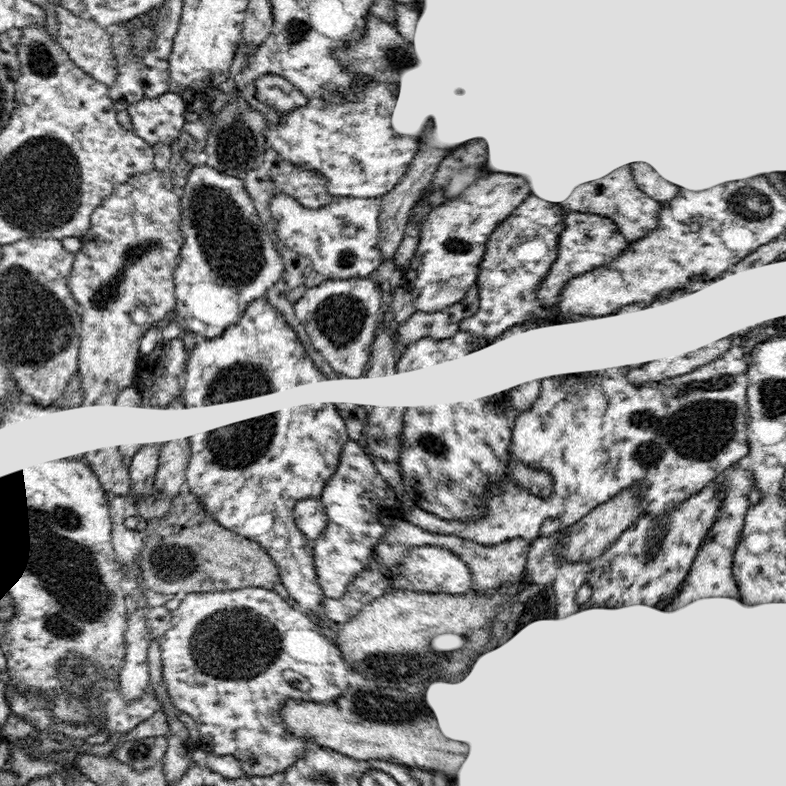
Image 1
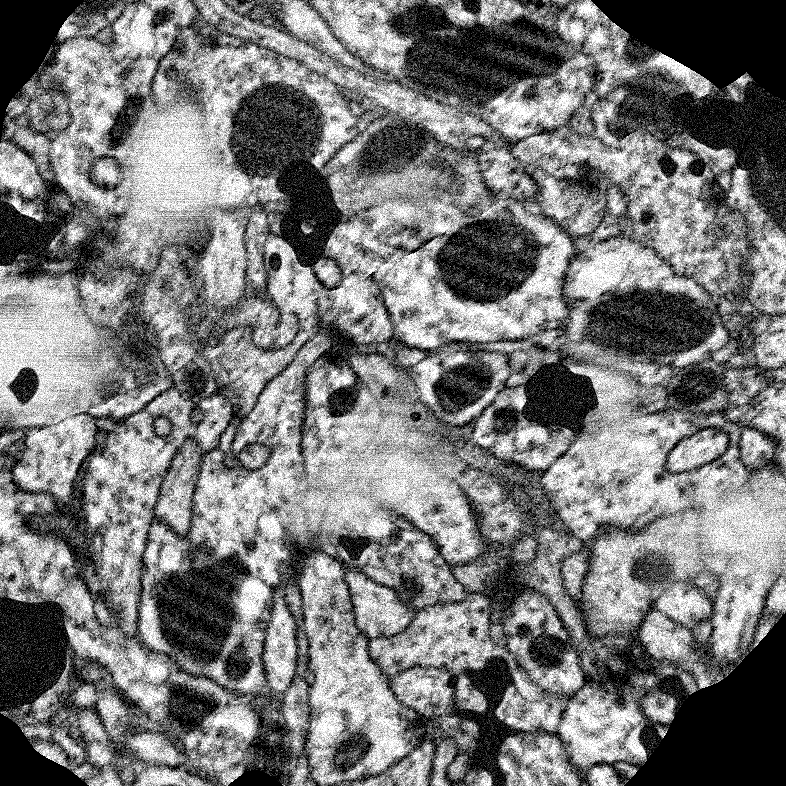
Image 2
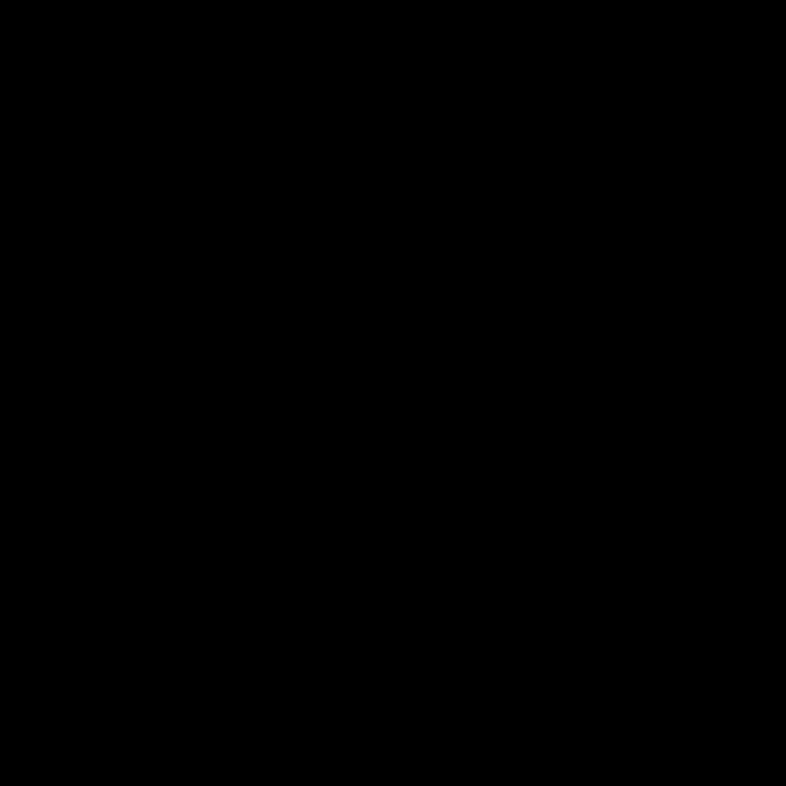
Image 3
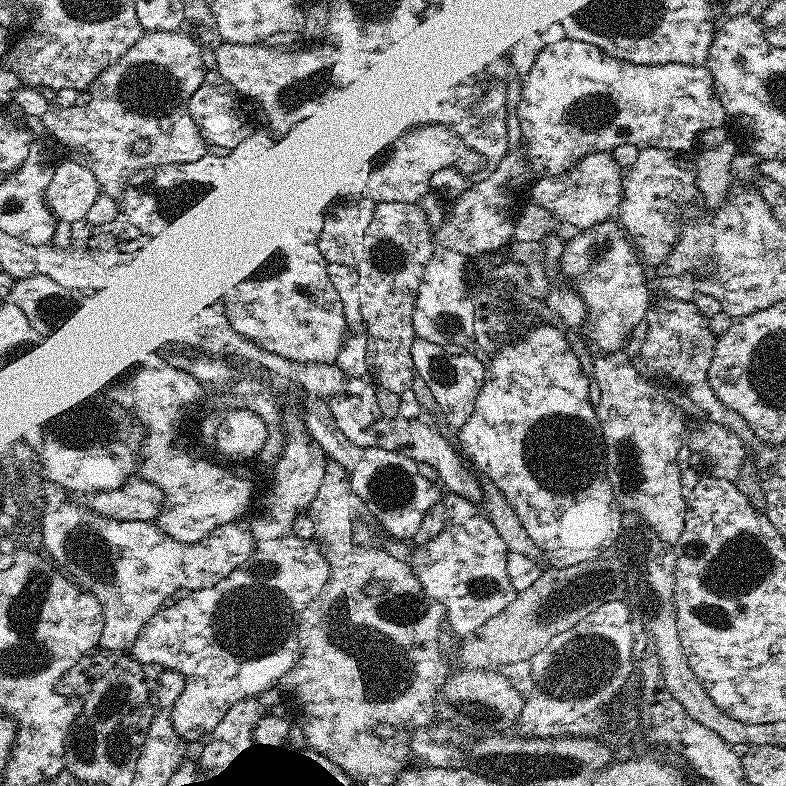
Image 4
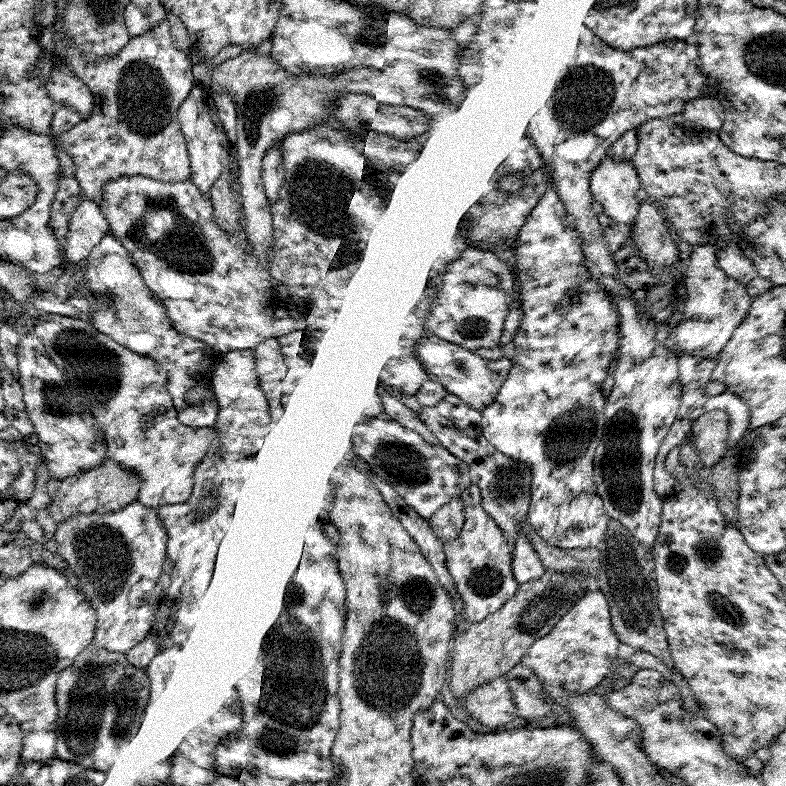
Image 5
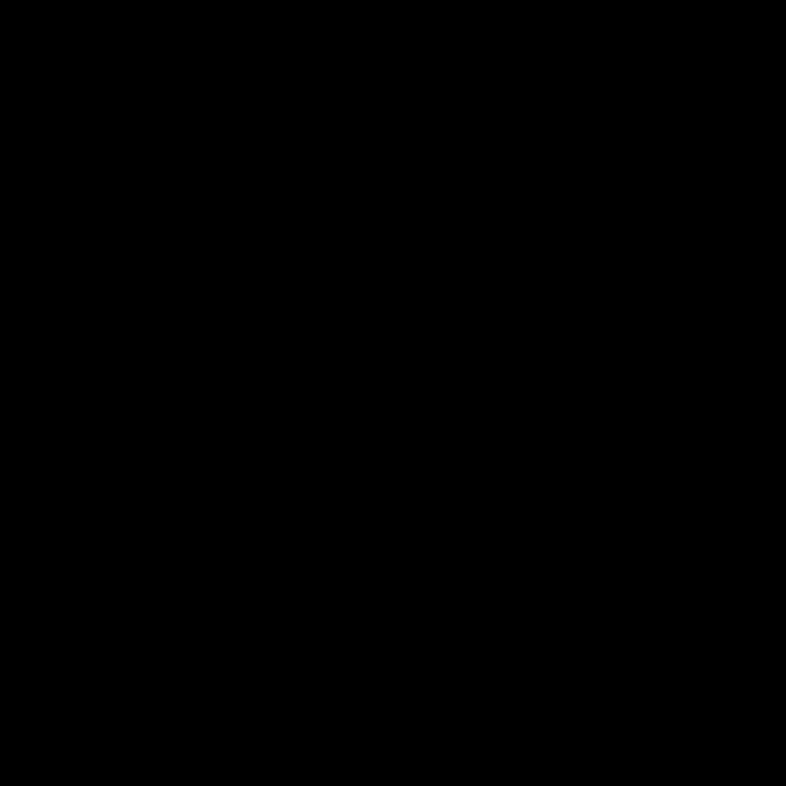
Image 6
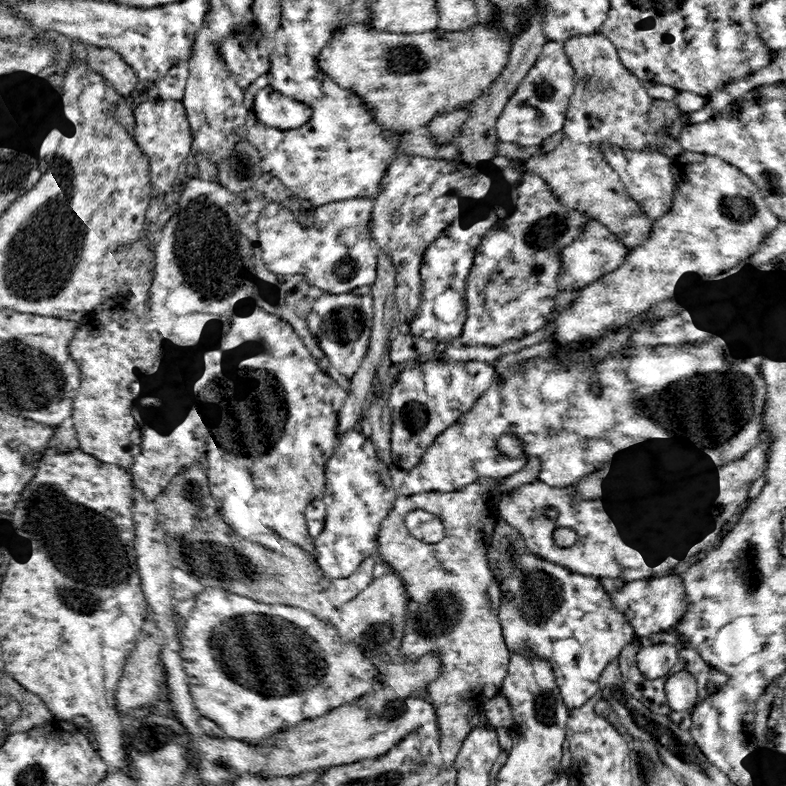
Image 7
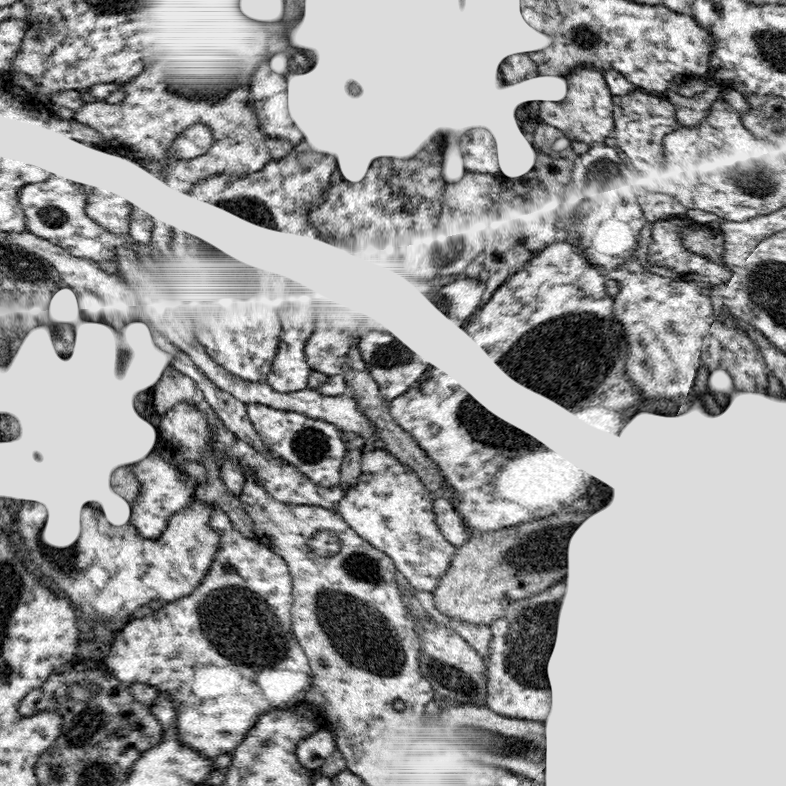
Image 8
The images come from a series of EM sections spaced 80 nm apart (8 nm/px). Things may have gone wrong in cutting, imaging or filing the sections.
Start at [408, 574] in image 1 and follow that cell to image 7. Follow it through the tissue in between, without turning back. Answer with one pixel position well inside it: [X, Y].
[426, 527]

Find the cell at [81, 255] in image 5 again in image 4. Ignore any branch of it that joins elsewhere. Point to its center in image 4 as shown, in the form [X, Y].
[72, 191]

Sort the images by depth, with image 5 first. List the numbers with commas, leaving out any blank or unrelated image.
5, 4, 8, 7, 2, 1

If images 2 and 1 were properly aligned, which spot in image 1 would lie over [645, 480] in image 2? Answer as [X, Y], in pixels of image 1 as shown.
[330, 114]

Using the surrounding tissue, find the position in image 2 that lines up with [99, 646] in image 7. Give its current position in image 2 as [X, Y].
[342, 7]

